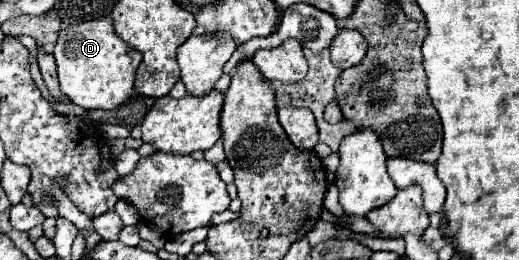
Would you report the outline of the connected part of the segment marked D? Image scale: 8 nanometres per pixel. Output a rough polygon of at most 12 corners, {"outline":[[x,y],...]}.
{"outline":[[109,16],[61,30],[61,92],[85,110],[133,94],[143,58]]}

